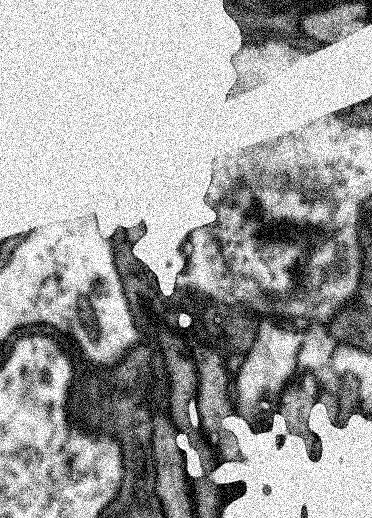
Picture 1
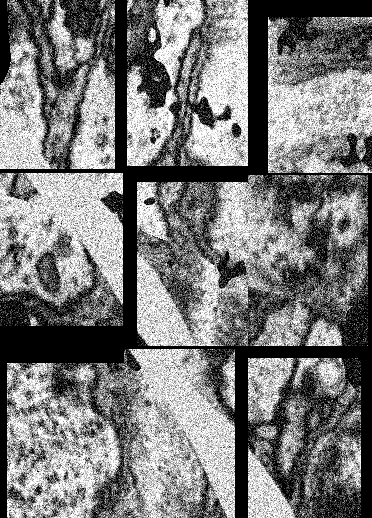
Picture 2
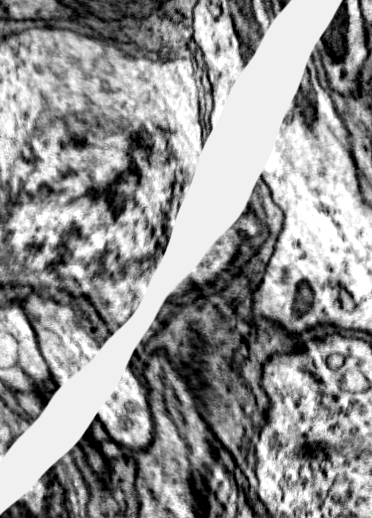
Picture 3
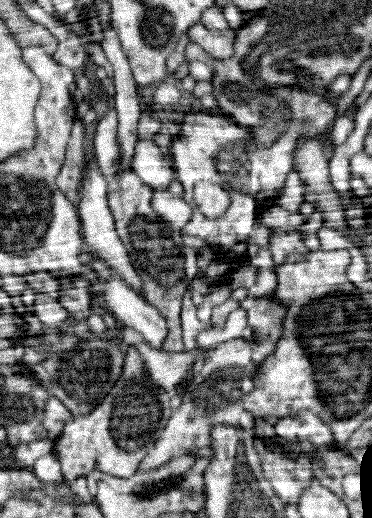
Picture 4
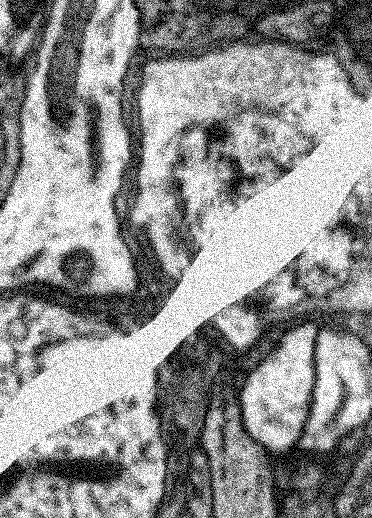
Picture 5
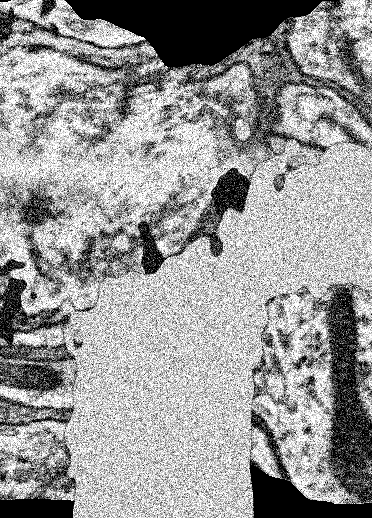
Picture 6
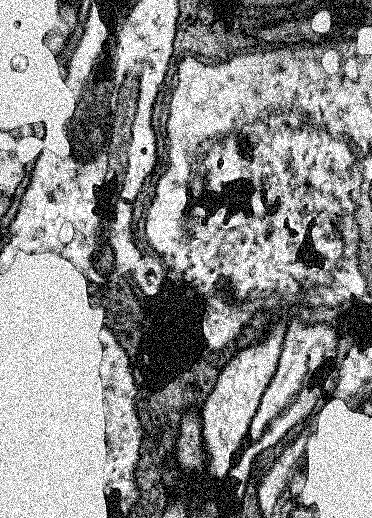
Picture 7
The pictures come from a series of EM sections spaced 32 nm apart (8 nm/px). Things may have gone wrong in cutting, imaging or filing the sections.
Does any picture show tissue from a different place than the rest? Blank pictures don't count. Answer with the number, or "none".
4

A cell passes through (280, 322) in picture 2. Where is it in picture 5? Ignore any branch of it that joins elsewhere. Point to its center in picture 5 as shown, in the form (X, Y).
(274, 396)

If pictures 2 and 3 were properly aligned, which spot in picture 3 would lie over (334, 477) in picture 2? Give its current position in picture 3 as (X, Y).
(50, 490)

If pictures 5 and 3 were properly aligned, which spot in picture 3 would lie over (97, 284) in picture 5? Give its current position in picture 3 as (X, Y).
(289, 307)

